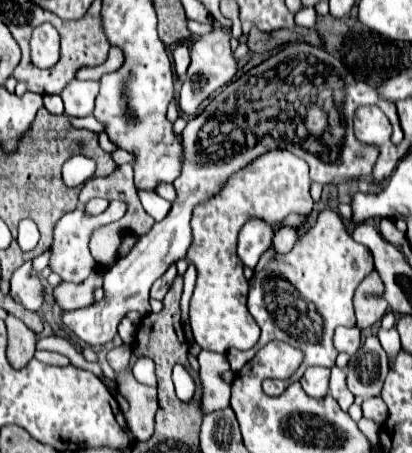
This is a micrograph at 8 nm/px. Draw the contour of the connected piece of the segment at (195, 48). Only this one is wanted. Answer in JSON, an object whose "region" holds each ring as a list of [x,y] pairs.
{"region":[[[215,28],[213,34],[201,36],[199,40],[193,42],[190,58],[191,62],[188,71],[191,71],[191,78],[183,82],[181,100],[179,100],[179,110],[185,116],[195,116],[197,108],[201,106],[201,102],[207,100],[217,88],[229,84],[237,74],[237,60],[233,56],[231,46],[229,46],[229,36],[225,32],[221,32],[219,28]]]}

